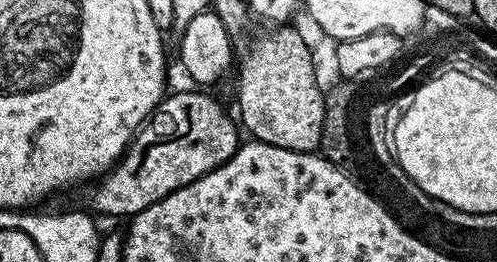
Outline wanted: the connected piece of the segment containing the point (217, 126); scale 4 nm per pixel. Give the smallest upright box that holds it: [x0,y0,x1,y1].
[89,88,240,220]

